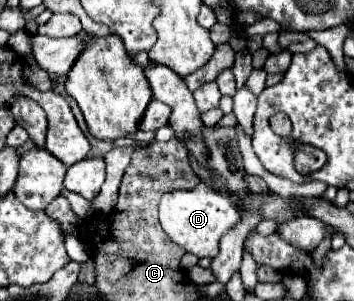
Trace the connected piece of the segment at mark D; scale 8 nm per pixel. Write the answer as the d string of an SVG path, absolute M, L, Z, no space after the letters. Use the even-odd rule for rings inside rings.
M198 183L194 189L178 189L162 195L160 199L160 223L166 235L184 247L188 253L196 257L216 257L220 237L226 233L226 229L234 227L234 223L240 221L238 211L232 207L232 203L226 197L218 197L212 193L212 189L206 183Z

